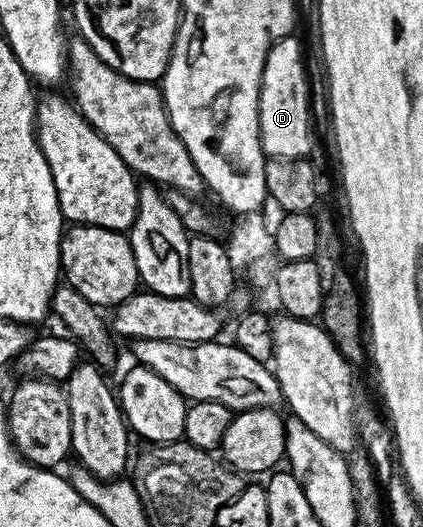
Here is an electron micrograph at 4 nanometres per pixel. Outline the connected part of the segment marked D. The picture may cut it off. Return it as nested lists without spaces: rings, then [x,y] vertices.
[[[287,37],[278,40],[268,53],[262,88],[258,98],[258,120],[262,151],[272,159],[301,159],[309,156],[314,139],[310,136],[310,95],[306,92],[306,67],[302,64],[302,47]]]

